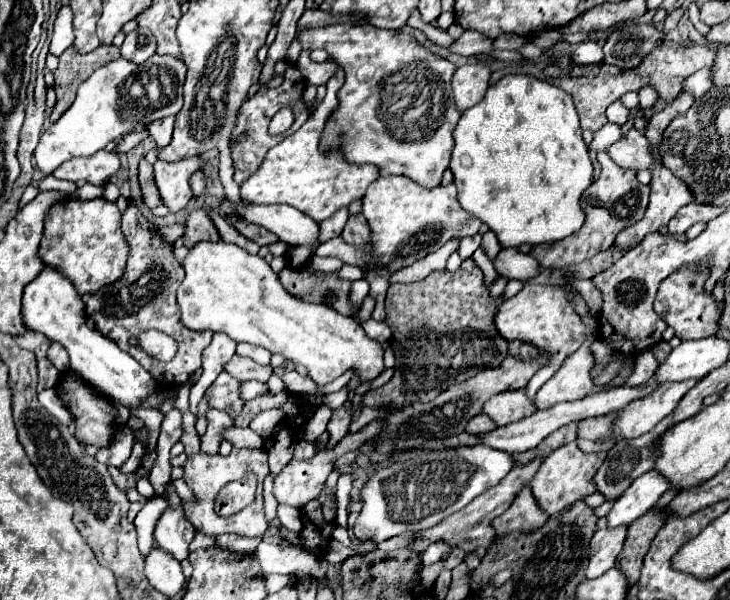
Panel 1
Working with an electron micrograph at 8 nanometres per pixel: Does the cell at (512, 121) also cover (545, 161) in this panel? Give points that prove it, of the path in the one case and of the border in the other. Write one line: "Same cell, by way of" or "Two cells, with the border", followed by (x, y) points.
Same cell, by way of (503, 131), (522, 163)

